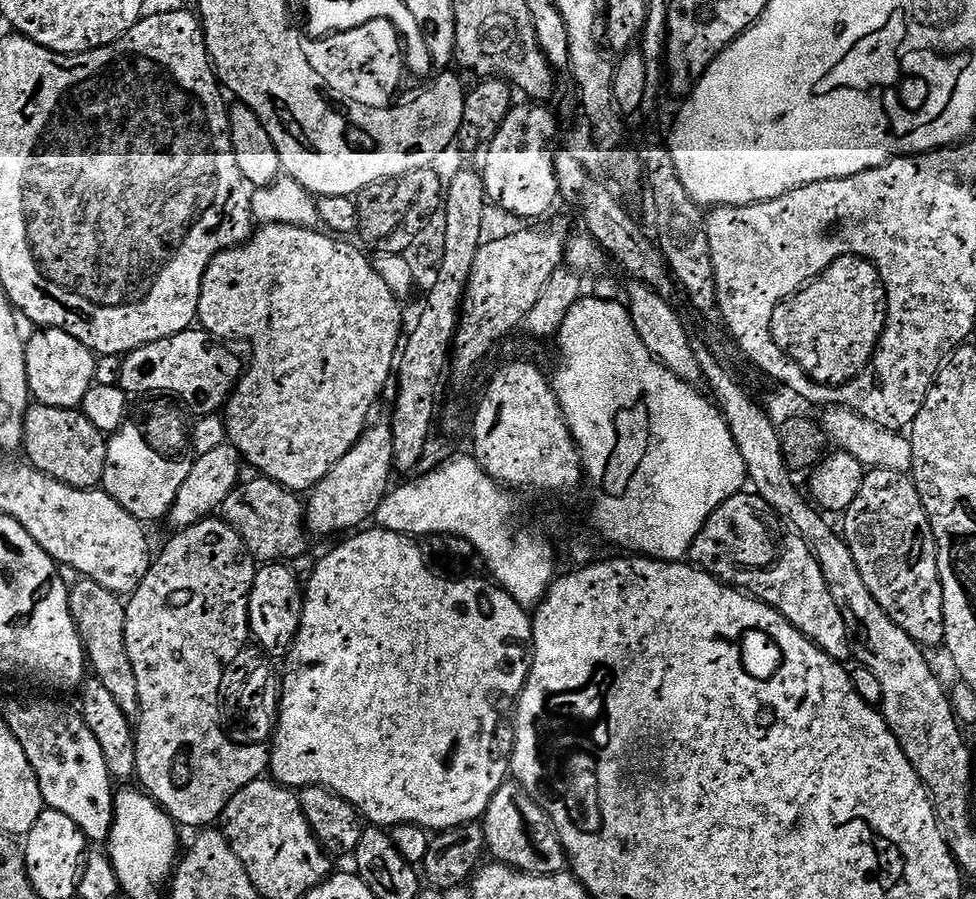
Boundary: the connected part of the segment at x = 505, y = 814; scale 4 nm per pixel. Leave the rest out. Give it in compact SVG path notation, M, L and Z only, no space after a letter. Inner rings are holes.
M505 782L497 790L482 824L488 827L486 840L492 848L494 856L504 856L504 865L509 869L517 868L520 874L530 876L555 876L562 868L562 864L560 864L560 856L562 860L561 849L559 847L556 847L557 849L539 848L535 838L532 837L531 830L528 829L528 816L537 815L539 817L541 812L540 805L528 795L525 788L521 788L515 782Z

